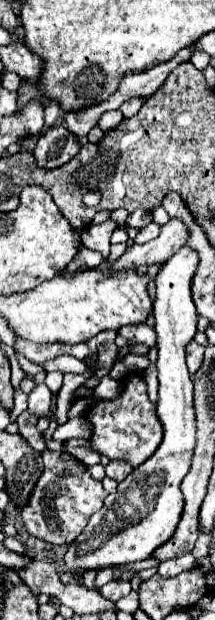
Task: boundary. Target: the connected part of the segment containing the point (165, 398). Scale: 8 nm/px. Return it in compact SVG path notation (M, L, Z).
M181 247L157 275L155 299L155 331L159 335L159 401L157 417L163 425L163 441L159 449L129 477L125 477L117 491L107 495L105 505L97 511L85 531L69 545L65 565L69 571L103 569L141 561L171 539L183 511L181 481L189 471L195 447L195 411L193 411L193 381L185 365L185 345L193 339L197 327L197 311L191 299L191 277L197 267L197 253Z

